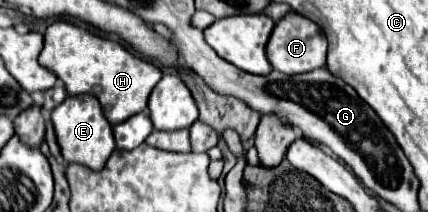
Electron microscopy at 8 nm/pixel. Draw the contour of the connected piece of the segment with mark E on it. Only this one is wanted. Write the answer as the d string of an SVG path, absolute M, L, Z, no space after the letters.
M69 95L59 107L53 109L51 119L57 133L57 141L61 145L63 159L67 163L81 163L95 171L99 171L105 165L107 157L115 149L115 139L111 123L105 119L95 95Z

